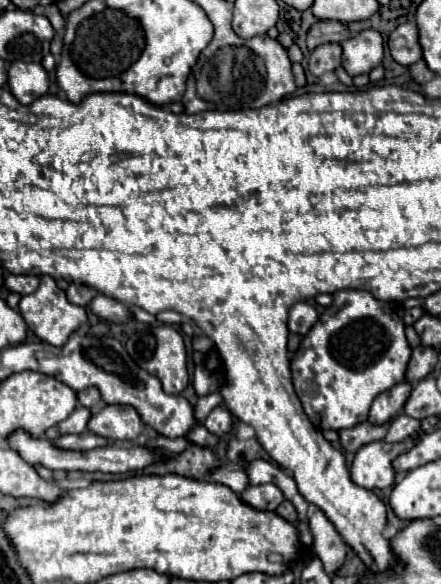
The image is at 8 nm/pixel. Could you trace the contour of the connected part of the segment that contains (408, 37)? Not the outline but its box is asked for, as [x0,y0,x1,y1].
[388,21,422,67]

